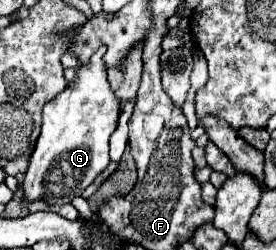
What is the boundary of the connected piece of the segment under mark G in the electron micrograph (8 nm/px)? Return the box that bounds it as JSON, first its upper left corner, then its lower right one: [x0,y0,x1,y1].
[22,47,120,205]

